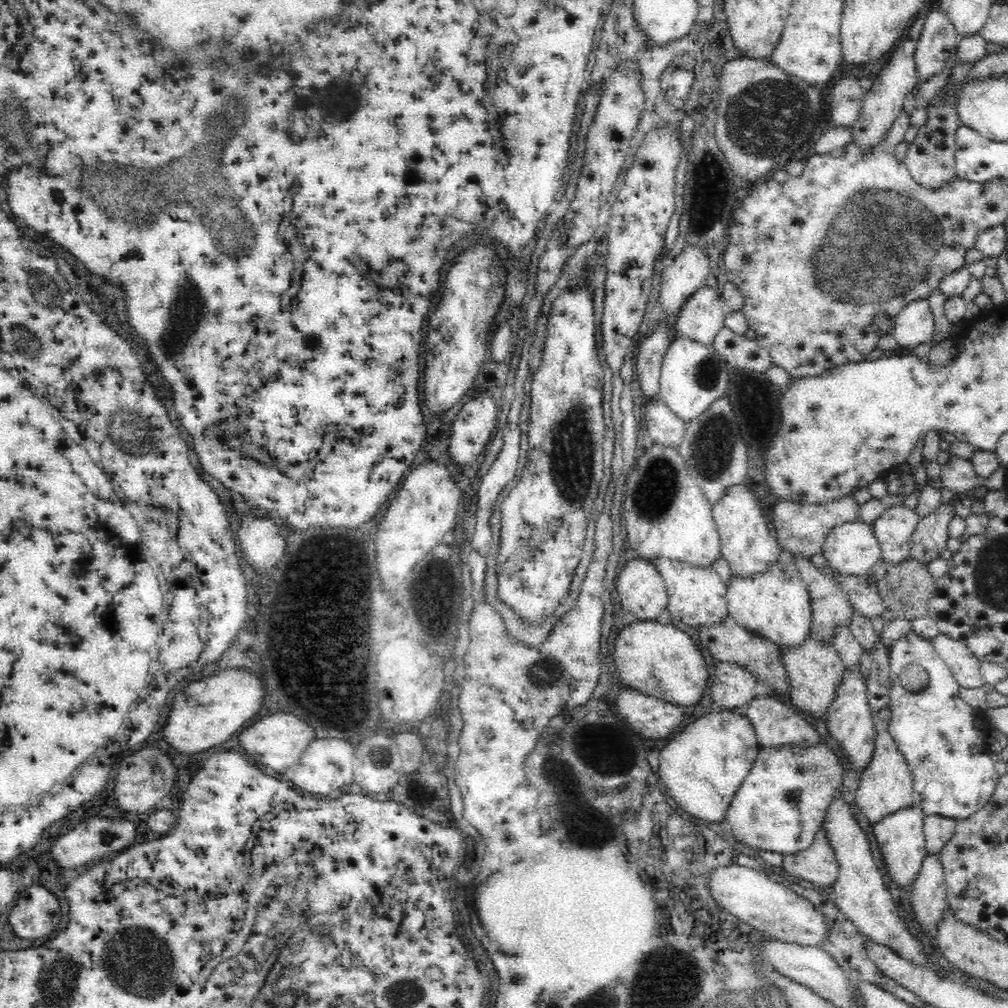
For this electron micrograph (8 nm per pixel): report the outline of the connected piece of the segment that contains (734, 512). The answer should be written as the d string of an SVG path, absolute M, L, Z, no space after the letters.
M746 484L729 487L725 495L712 505L712 510L720 537L721 556L729 562L734 575L750 579L768 570L768 567L778 560L783 547L775 538L770 523L766 522L756 495Z

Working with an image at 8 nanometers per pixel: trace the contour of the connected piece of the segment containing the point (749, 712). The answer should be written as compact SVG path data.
M759 691L757 696L752 698L751 702L743 709L746 718L750 720L751 725L756 731L759 745L764 748L778 748L782 744L793 744L794 746L802 746L802 744L818 744L820 742L820 734L812 720L808 720L802 716L801 712L794 712L793 705L790 701L778 700L777 696L773 696L773 692Z

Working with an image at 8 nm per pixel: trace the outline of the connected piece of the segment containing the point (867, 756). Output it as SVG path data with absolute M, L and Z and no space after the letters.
M845 666L842 674L842 682L837 688L833 702L830 703L829 711L826 713L826 726L832 738L838 740L842 750L848 754L848 760L854 764L854 768L863 768L868 765L874 752L874 744L877 732L867 699L866 676L862 675L859 667L848 668Z

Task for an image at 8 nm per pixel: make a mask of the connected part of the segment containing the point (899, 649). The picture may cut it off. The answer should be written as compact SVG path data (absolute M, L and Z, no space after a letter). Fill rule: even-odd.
M910 630L908 634L905 634L894 640L890 646L889 650L889 659L890 659L890 702L889 709L891 710L891 719L889 724L889 733L892 735L892 738L895 740L895 743L898 745L899 751L902 752L904 758L907 760L908 766L910 767L912 776L913 776L913 802L918 805L919 808L922 808L924 815L941 815L950 819L966 819L971 815L974 815L978 810L981 810L990 800L990 796L993 795L994 788L997 787L997 782L999 779L999 774L994 769L995 756L990 752L987 747L987 735L984 734L984 730L980 730L982 724L976 726L978 718L984 718L985 713L981 710L974 710L960 695L960 685L959 682L954 678L950 667L936 654L935 648L933 647L932 641L928 638L922 637L922 635L916 634L913 630ZM910 664L918 664L922 666L926 672L928 672L928 686L920 692L908 692L906 688L900 686L900 674L906 666Z

